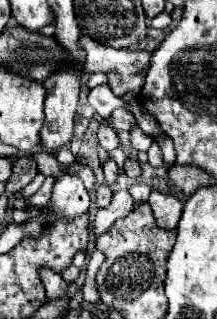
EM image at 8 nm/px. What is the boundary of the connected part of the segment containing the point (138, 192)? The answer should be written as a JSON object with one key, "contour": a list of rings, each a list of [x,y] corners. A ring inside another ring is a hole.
{"contour":[[[134,184],[129,190],[135,203],[137,204],[147,202],[151,191],[152,189],[144,184]]]}

